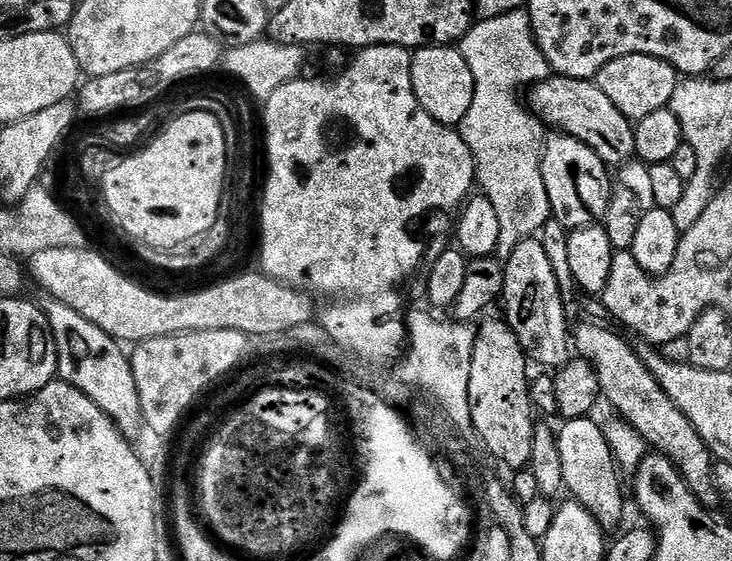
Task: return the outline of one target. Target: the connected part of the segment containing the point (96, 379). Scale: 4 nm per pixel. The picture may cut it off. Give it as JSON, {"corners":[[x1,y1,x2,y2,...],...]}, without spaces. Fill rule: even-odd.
{"corners":[[49,307,46,315,56,342,57,353,72,352,72,356,61,355,59,357,59,379,82,390,120,427,120,433,123,436,127,436,129,441,136,442,140,431,145,431,146,425,138,390,135,388,131,362,126,352,125,354,123,352,125,349,98,326,92,324,87,316,69,314,59,307,56,308]]}

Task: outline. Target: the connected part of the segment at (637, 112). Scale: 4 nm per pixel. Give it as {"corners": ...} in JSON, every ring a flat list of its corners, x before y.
{"corners":[[630,52,626,56,615,56,606,66,596,72,594,82,623,116,639,118,646,114,656,113,660,109,668,108,675,94,677,95,679,73,672,65,659,60,645,52]]}

